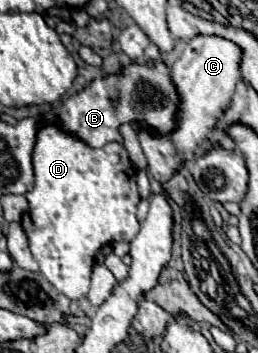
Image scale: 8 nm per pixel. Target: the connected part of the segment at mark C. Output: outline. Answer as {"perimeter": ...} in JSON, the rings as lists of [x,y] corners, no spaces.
{"perimeter":[[[197,35],[185,45],[183,55],[173,63],[171,81],[177,89],[179,105],[175,113],[177,125],[169,137],[175,149],[185,159],[193,159],[207,143],[209,135],[217,129],[223,111],[227,109],[235,93],[235,85],[241,79],[239,61],[241,61],[241,49],[233,41],[213,35]]]}

